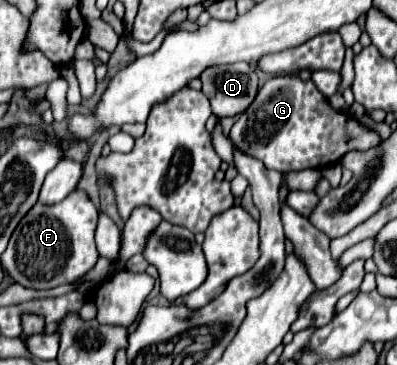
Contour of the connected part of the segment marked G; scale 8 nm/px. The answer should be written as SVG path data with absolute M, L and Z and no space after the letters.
M297 74L291 76L273 76L269 78L261 88L257 98L251 102L251 106L239 116L239 120L233 124L231 142L247 152L253 158L259 158L267 168L279 170L279 172L291 172L291 170L305 170L305 168L323 168L327 164L339 162L347 152L351 150L371 150L381 144L379 134L361 124L357 118L349 114L337 112L329 100L317 90L313 80L301 80Z

